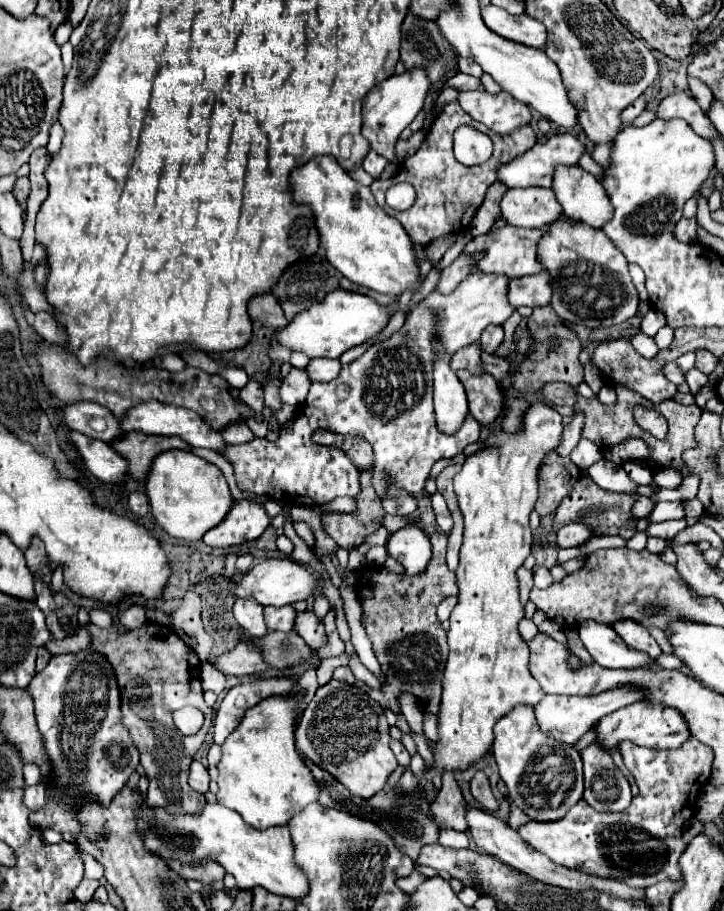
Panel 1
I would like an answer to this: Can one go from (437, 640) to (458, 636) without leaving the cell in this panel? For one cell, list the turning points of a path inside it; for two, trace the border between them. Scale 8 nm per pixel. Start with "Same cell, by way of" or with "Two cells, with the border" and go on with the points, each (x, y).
Two cells, with the border (438, 718), (443, 692), (443, 675), (445, 672), (446, 662), (450, 651), (448, 646), (447, 632)

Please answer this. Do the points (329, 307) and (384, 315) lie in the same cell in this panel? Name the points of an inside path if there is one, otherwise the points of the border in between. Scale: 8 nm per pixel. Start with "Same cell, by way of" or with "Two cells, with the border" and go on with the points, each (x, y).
Same cell, by way of (330, 308)

